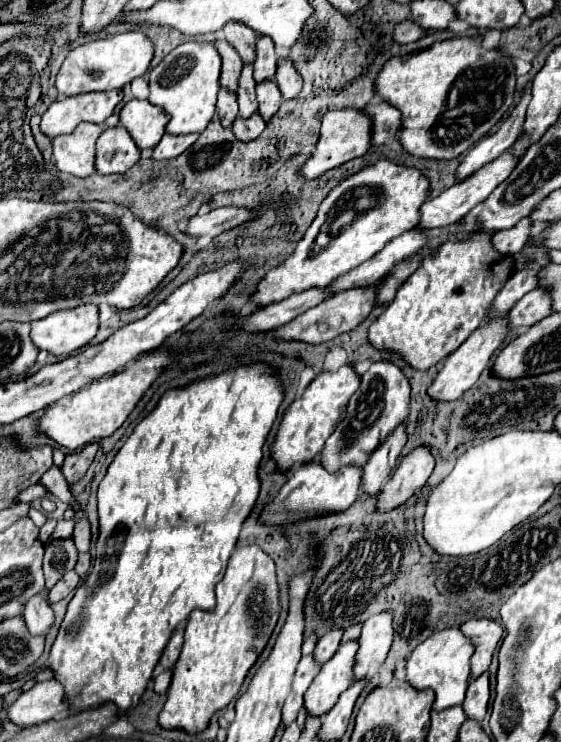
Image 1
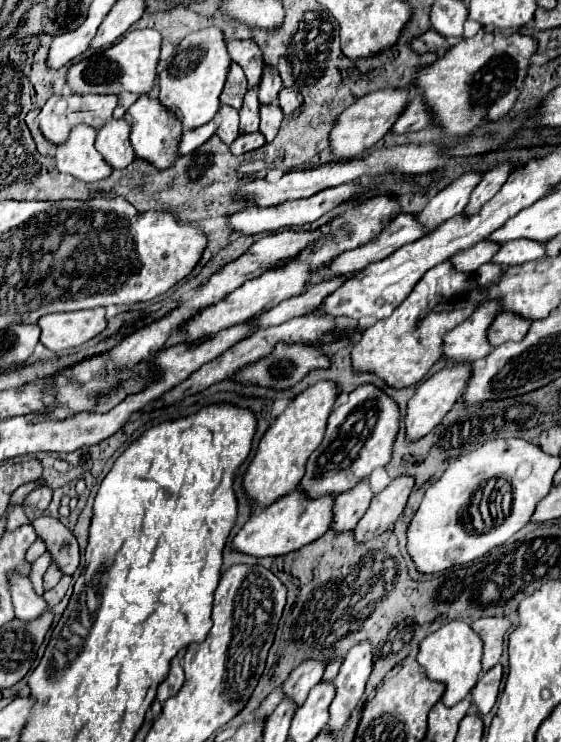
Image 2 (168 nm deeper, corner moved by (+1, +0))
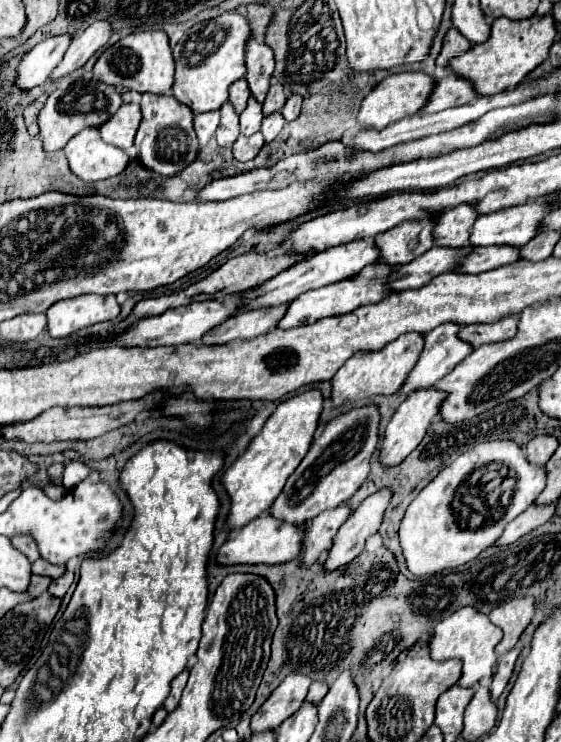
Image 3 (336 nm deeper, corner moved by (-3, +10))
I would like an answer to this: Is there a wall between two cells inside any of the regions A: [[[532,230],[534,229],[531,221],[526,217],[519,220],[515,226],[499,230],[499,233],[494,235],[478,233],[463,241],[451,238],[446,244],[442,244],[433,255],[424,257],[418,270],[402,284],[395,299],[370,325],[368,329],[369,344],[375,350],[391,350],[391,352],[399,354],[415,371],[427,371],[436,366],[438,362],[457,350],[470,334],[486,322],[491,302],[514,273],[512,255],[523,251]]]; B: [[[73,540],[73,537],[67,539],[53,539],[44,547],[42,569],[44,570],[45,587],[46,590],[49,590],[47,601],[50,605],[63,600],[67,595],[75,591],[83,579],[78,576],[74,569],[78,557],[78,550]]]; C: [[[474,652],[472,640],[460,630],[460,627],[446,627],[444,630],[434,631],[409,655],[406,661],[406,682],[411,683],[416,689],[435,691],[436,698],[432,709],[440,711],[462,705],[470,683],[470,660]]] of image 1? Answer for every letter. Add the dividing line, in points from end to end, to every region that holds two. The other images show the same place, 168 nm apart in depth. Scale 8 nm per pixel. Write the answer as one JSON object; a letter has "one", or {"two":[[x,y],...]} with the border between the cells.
{"A":{"two":[[492,235],[490,244],[501,253],[509,253],[511,255]]},"B":{"two":[[73,569],[70,569],[49,590]]},"C":"one"}

